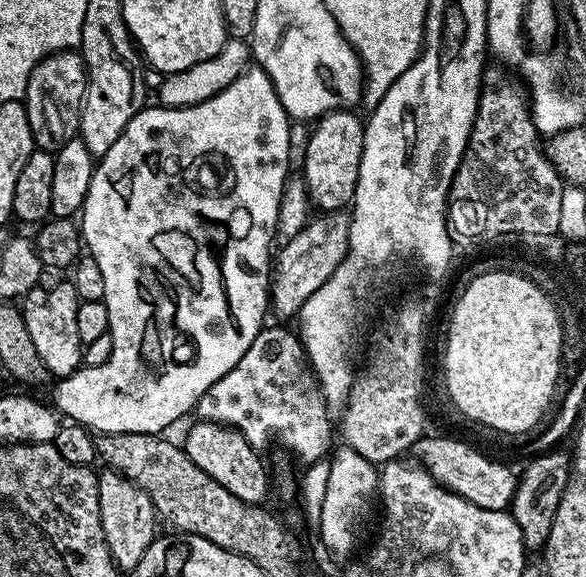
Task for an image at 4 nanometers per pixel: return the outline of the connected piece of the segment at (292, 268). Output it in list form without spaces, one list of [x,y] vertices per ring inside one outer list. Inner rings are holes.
[[[347,211],[326,212],[309,219],[298,234],[287,237],[283,241],[284,245],[279,245],[278,251],[274,256],[274,267],[270,272],[270,308],[273,313],[277,312],[280,316],[295,317],[301,306],[314,294],[321,286],[336,273],[337,268],[341,267],[348,259],[348,222],[350,219]]]

